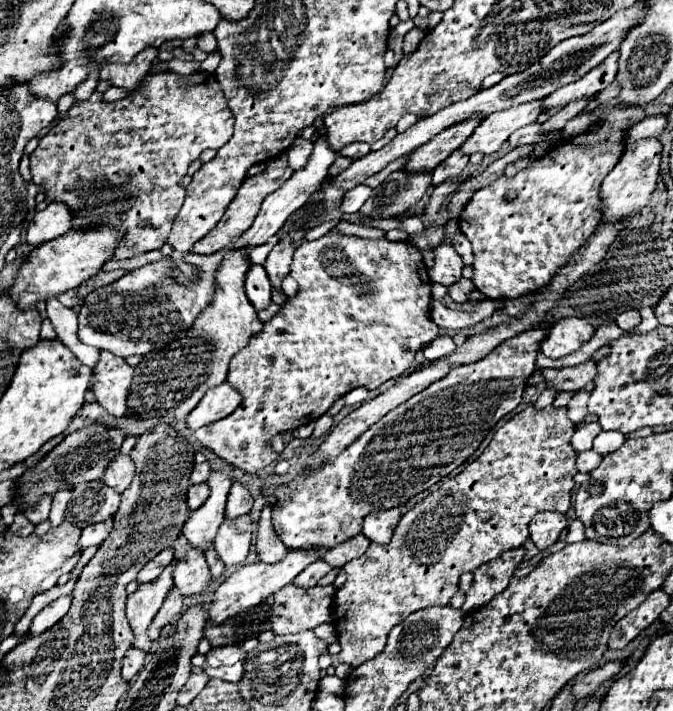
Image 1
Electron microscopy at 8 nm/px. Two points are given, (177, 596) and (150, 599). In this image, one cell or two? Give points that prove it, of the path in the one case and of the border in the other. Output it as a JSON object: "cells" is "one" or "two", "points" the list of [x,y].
{"cells":"two","points":[[154,644],[148,636],[149,627],[152,625],[157,613],[162,609],[169,591],[174,586]]}

